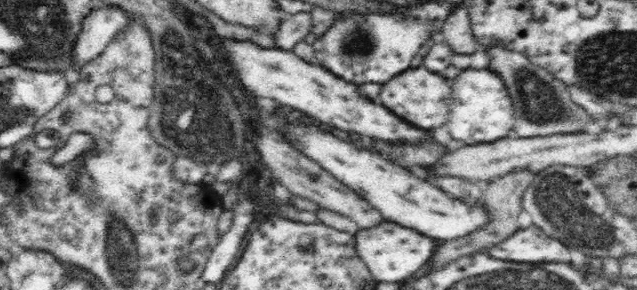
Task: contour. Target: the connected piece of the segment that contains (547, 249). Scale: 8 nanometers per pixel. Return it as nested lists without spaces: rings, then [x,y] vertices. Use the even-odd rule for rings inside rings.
[[[536,225],[517,230],[517,234],[507,236],[507,240],[487,250],[489,250],[487,254],[499,260],[528,263],[529,265],[543,262],[567,264],[572,262],[569,247],[547,236]]]

